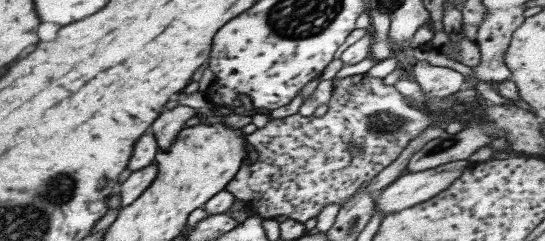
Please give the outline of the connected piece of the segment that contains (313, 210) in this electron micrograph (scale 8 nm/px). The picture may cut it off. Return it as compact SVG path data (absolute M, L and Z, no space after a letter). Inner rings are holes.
M369 72L344 78L333 77L331 97L323 115L314 119L269 119L262 128L255 128L252 133L245 135L247 142L257 152L257 161L241 164L224 189L253 208L256 215L263 219L285 215L286 219L303 224L307 219L315 217L325 204L344 204L351 200L365 181L370 181L397 159L411 138L419 135L427 126L445 126L450 118L450 115L438 115L429 112L424 106L414 105L399 94L393 85L383 85L381 77L374 77Z

